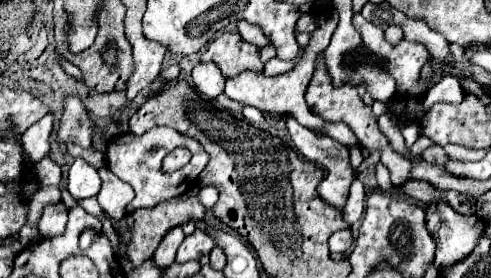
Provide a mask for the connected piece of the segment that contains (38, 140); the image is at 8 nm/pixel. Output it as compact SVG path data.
M46 115L40 123L34 123L22 137L24 151L32 159L32 163L42 161L50 153L50 133L54 127L54 115Z

